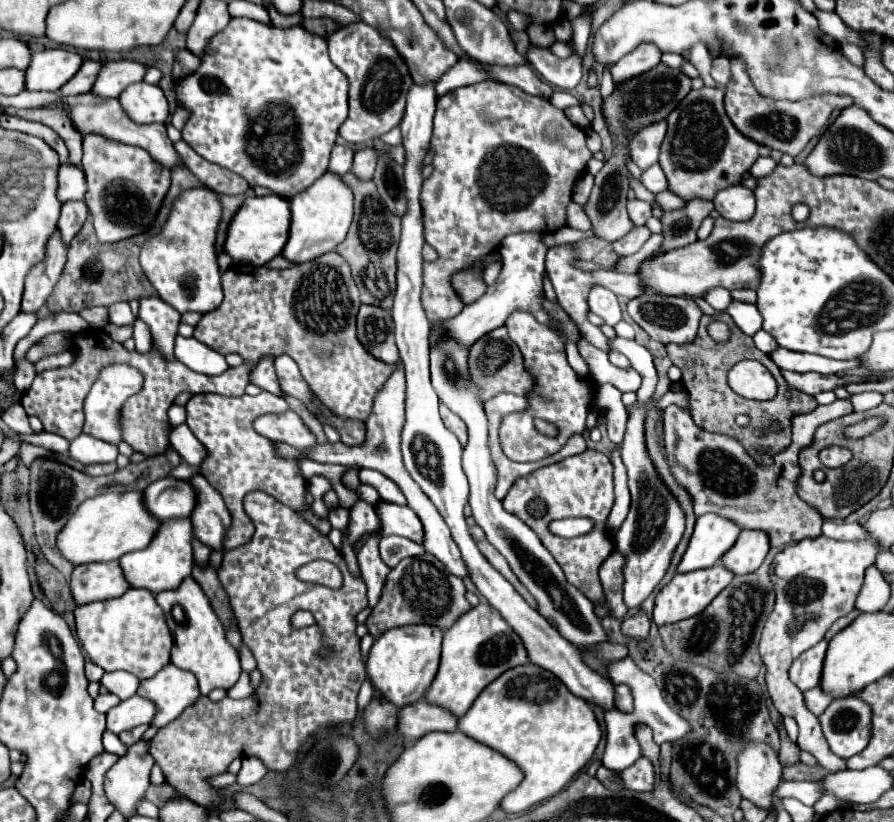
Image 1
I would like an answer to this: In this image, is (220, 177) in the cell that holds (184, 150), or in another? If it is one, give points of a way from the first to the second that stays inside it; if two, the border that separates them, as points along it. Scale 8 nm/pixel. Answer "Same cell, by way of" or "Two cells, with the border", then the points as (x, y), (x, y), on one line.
Same cell, by way of (198, 171)

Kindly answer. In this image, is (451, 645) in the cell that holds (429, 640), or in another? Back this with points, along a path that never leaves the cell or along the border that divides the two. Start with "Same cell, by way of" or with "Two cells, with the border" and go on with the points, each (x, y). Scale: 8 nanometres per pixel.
Two cells, with the border (423, 699), (423, 695), (434, 681), (440, 665), (443, 631)

